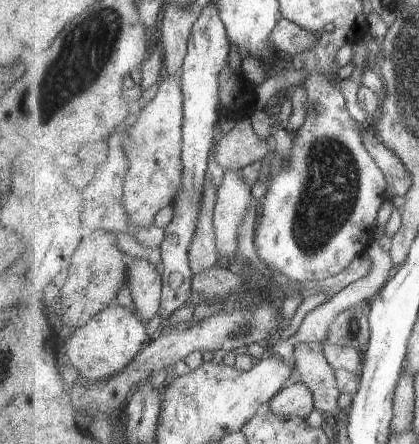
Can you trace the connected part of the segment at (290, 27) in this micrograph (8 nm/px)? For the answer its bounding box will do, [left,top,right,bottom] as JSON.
[271,17,319,55]

